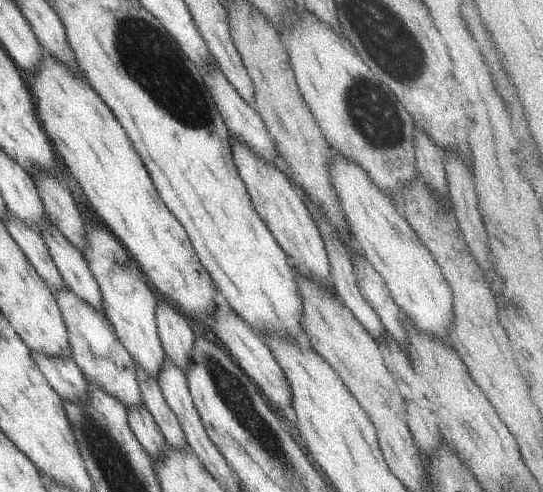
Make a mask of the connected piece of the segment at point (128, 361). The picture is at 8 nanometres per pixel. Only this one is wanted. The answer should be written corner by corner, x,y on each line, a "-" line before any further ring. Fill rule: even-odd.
63,288
55,292
54,296
59,304
63,321
66,322
69,346
71,346
70,358
83,372
88,384
92,383
93,386
107,392
109,396
117,398
119,402
123,402
125,408
143,406
139,380
137,380
137,366
117,339
109,320
99,310
91,308
91,304
75,296
71,289

